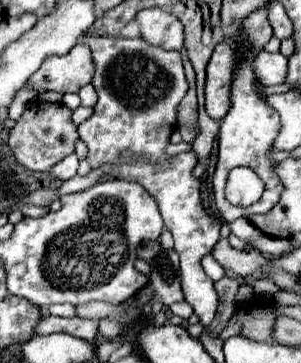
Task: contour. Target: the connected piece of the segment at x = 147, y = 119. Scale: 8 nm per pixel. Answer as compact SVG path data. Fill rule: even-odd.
M82 34L82 42L92 50L96 68L92 86L98 94L94 114L78 126L78 134L88 146L86 160L92 168L112 164L112 178L136 182L156 198L164 224L174 236L174 248L180 254L184 300L194 308L200 324L208 326L214 320L218 296L214 282L204 274L200 260L204 252L210 252L220 240L222 222L208 216L200 200L200 180L192 174L198 164L196 154L192 150L176 156L166 154L166 146L170 144L170 136L176 128L176 106L188 92L182 54L150 46L142 38L130 40L120 36ZM122 152L132 154L130 164L122 164Z

